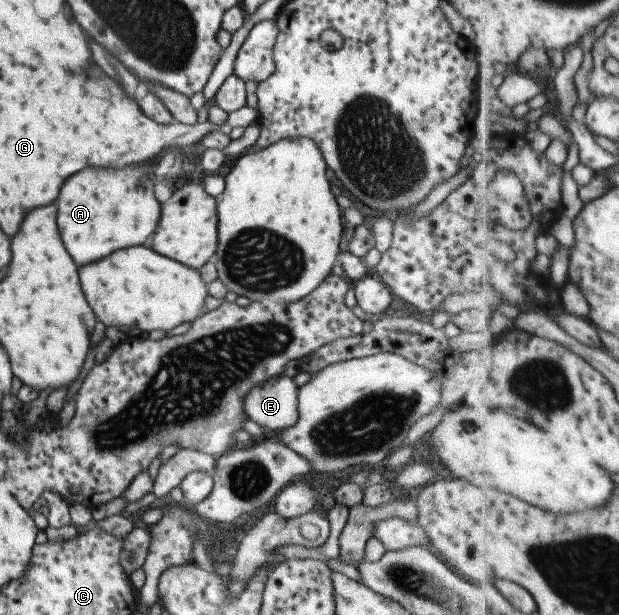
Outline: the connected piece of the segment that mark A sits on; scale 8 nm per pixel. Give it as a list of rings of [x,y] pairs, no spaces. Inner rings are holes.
[[[140,166],[80,170],[64,180],[56,198],[56,226],[62,232],[66,252],[78,266],[101,259],[113,250],[144,244],[158,219],[159,203],[152,191],[152,181]]]

